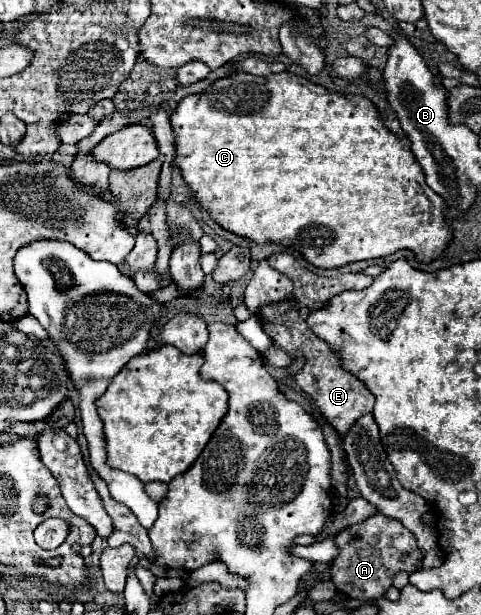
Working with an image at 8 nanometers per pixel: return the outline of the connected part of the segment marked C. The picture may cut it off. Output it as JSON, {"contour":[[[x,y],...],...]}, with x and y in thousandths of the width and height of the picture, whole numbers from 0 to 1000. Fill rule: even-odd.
{"contour":[[[486,119],[478,125],[445,132],[441,141],[428,145],[424,151],[383,158],[374,164],[374,171],[366,174],[362,187],[353,190],[353,200],[358,200],[362,223],[366,223],[362,268],[374,272],[383,294],[407,314],[412,327],[437,343],[441,356],[491,382],[516,385],[532,395],[570,392],[570,395],[586,395],[590,402],[611,402],[649,431],[657,431],[665,437],[715,434],[732,424],[786,421],[786,418],[815,415],[832,405],[852,405],[865,411],[865,421],[873,428],[894,428],[894,424],[911,421],[944,389],[944,379],[940,379],[940,372],[927,359],[927,346],[923,346],[927,327],[890,304],[886,285],[852,246],[852,229],[844,223],[819,220],[798,203],[778,167],[769,167],[769,161],[761,161],[757,154],[711,154],[699,148],[682,148],[669,138],[657,138],[611,119],[578,119],[578,122],[557,122],[557,125],[536,125],[536,122],[520,122],[520,119]]]}

